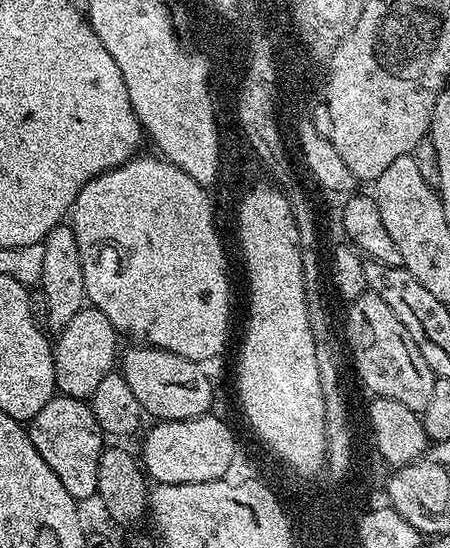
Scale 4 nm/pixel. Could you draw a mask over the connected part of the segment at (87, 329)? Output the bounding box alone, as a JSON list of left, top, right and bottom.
[52,304,118,399]

